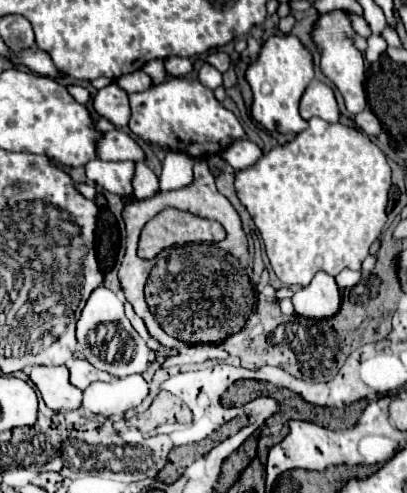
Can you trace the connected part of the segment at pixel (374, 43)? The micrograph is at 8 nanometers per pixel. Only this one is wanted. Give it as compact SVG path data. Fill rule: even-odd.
M371 36L367 42L369 44L367 44L367 50L365 50L365 58L367 58L367 62L377 62L379 56L385 52L387 42L381 36Z

